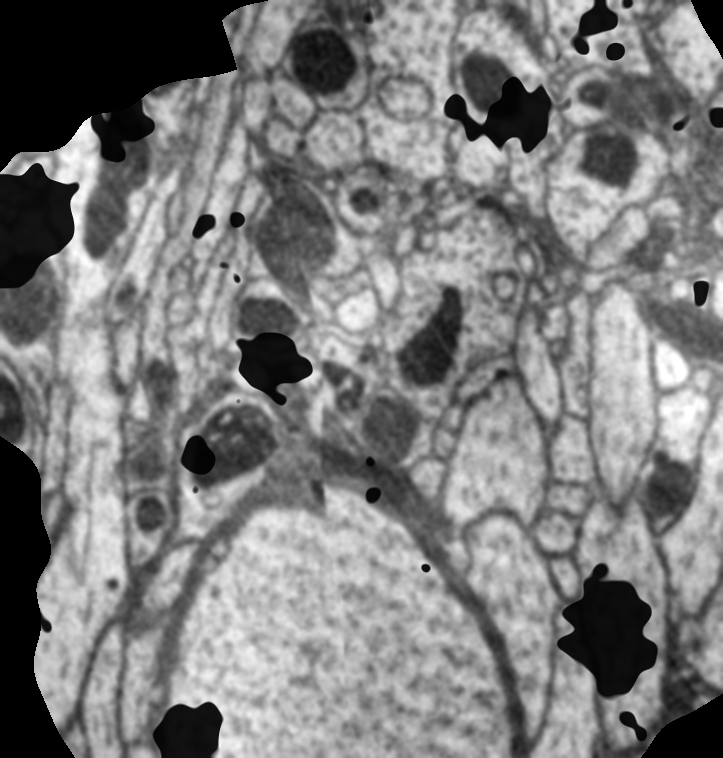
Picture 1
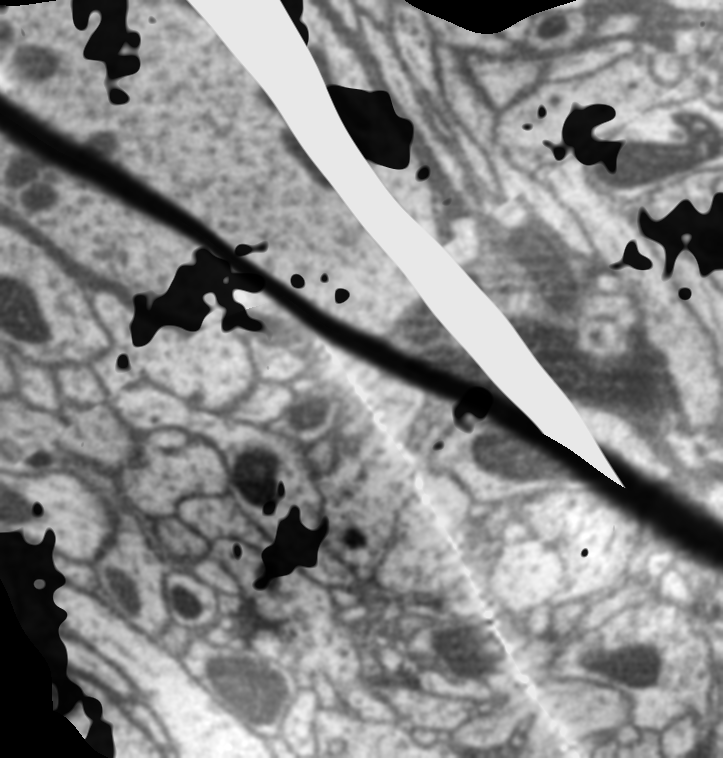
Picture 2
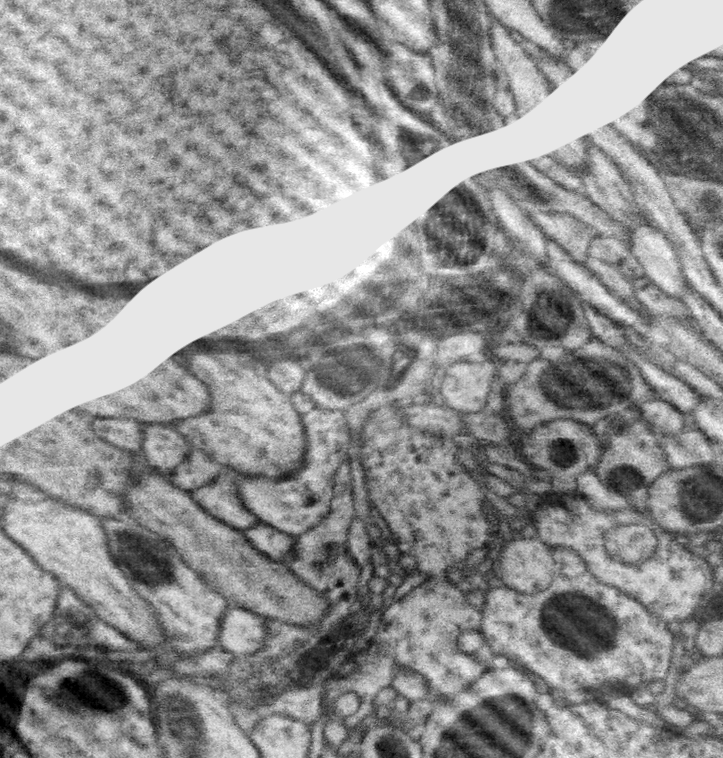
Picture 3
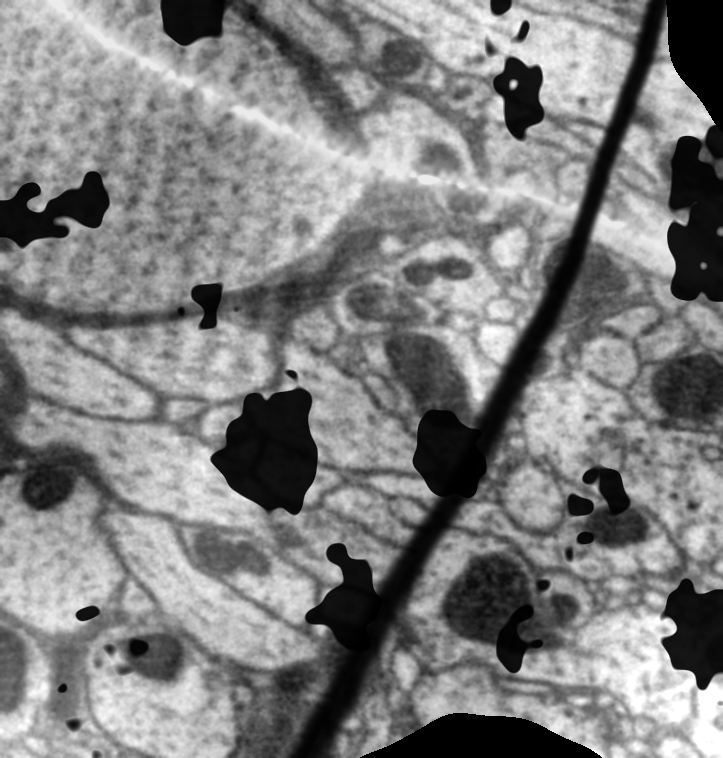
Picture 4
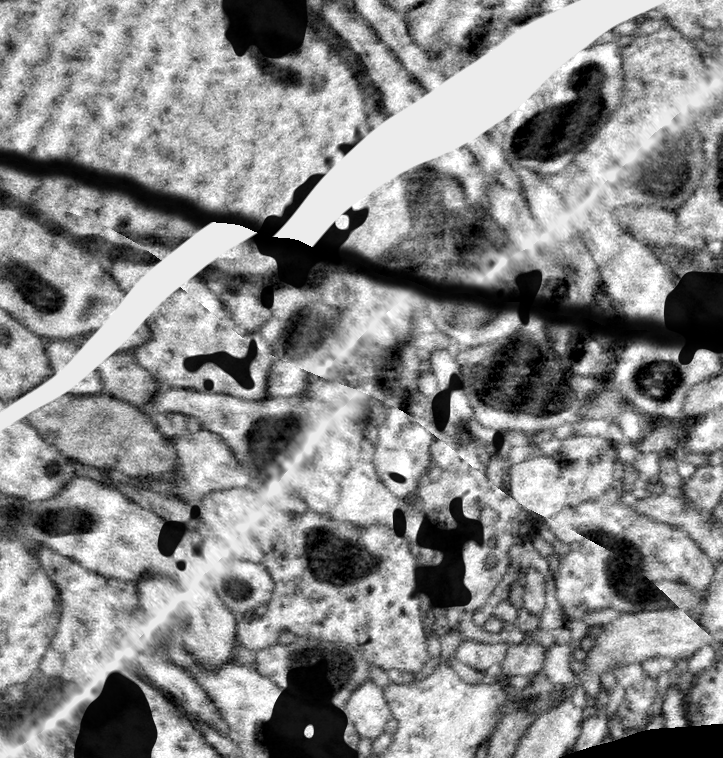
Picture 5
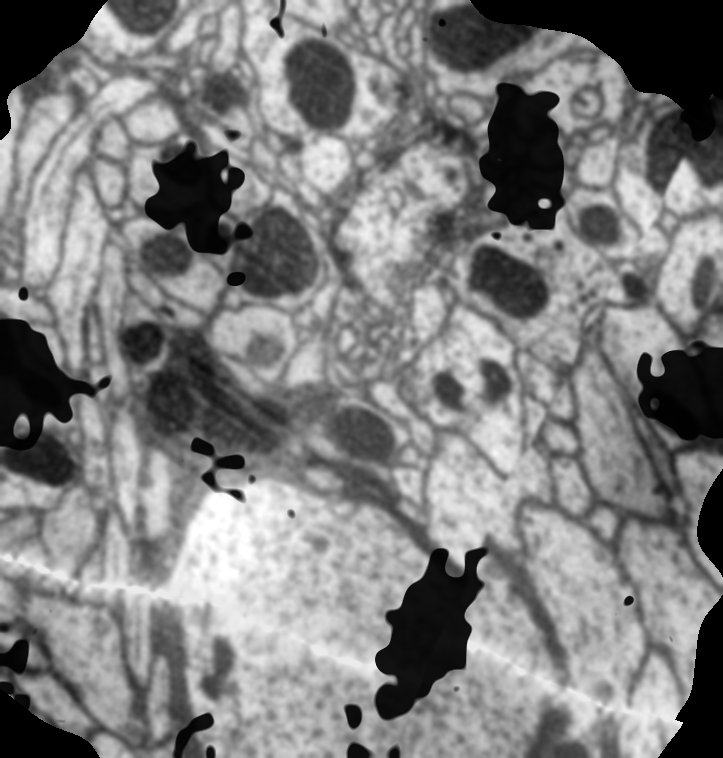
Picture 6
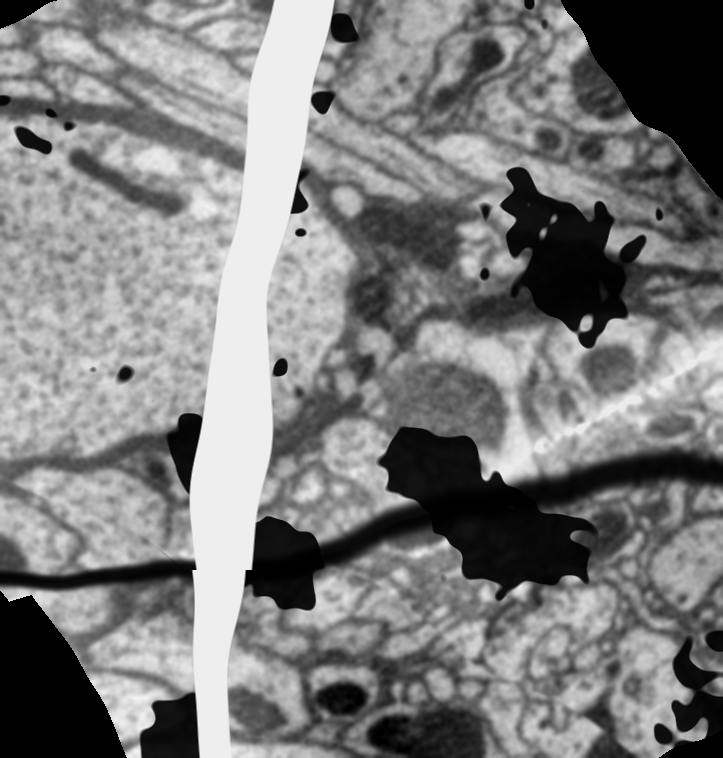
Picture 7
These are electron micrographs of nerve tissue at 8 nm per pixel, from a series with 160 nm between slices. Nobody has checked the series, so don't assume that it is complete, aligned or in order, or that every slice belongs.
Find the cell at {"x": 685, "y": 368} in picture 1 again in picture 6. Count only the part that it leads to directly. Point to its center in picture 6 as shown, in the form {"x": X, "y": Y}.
{"x": 623, "y": 282}

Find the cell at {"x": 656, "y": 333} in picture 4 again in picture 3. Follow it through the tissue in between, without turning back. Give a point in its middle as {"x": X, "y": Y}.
{"x": 690, "y": 449}

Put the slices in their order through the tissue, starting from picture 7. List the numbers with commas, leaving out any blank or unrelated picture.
7, 2, 5, 6, 3, 1, 4

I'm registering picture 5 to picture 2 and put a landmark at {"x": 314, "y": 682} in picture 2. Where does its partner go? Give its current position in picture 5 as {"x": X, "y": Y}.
{"x": 373, "y": 650}

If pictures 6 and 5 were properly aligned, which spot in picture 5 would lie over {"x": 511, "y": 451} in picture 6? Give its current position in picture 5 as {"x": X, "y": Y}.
{"x": 229, "y": 429}

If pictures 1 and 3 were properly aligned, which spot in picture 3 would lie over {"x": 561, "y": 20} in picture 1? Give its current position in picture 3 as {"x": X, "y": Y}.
{"x": 609, "y": 718}

